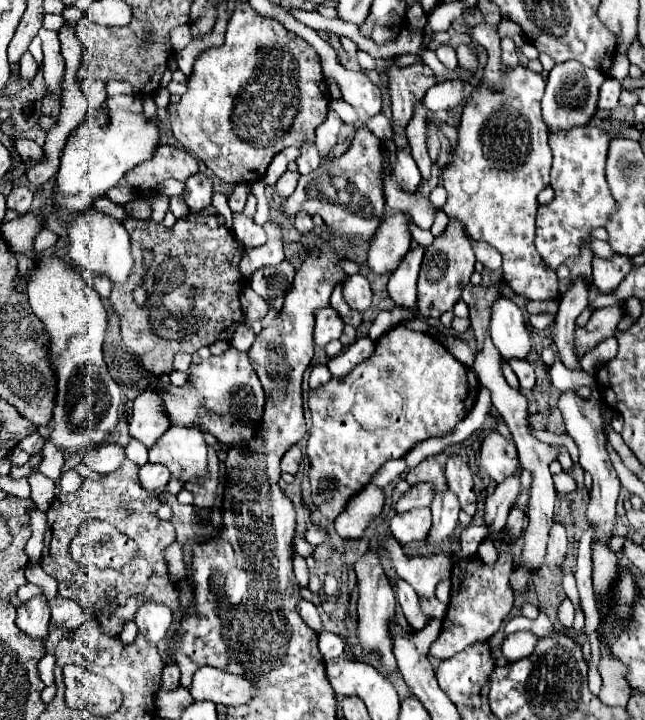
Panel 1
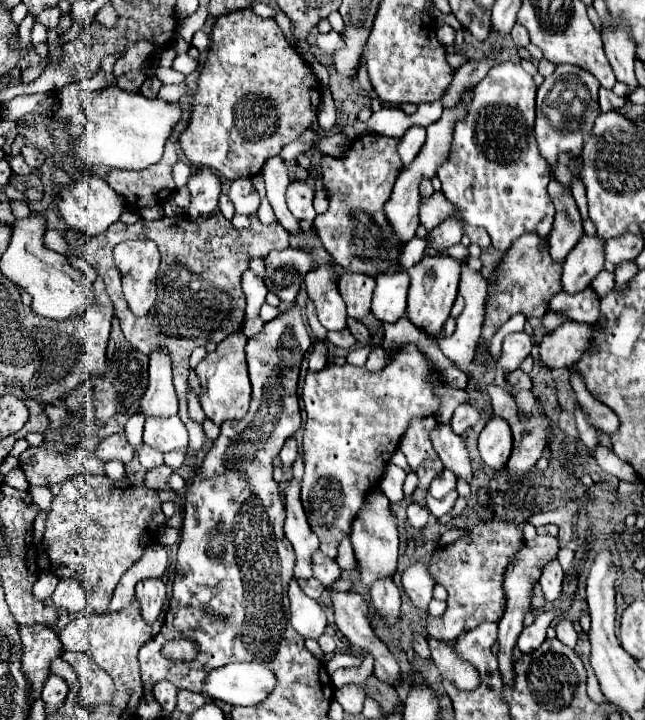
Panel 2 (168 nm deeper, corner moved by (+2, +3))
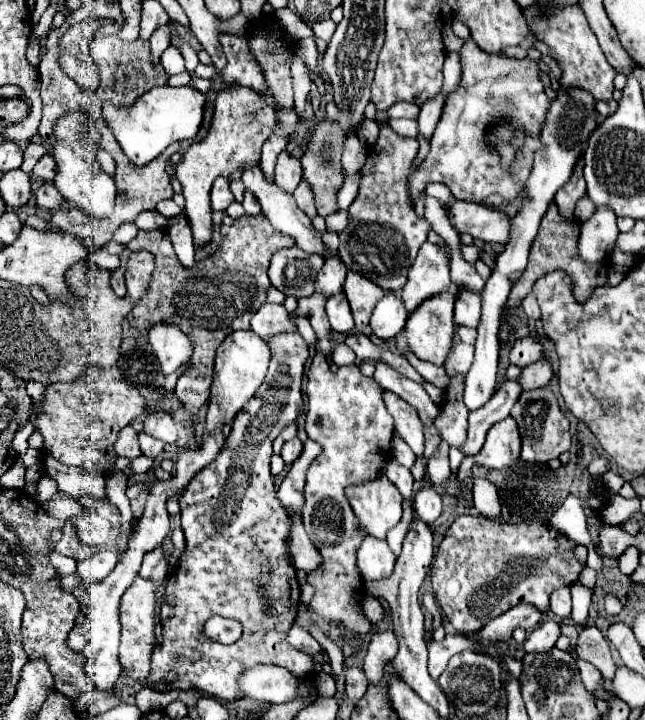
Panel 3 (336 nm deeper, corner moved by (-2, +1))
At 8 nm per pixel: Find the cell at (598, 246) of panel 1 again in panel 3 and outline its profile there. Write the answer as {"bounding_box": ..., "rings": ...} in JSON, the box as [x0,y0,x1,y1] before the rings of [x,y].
{"bounding_box":[575,194,595,222],"rings":[[[585,194],[583,200],[577,200],[577,208],[575,208],[575,218],[579,222],[585,222],[591,214],[595,212],[595,204],[589,200],[589,196]]]}

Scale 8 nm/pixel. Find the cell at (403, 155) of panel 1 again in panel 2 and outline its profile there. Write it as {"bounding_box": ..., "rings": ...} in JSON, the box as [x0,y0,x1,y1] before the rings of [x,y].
{"bounding_box":[397,126,425,168],"rings":[[[413,126],[413,128],[409,128],[405,132],[405,136],[401,138],[401,142],[397,146],[397,152],[399,152],[403,168],[407,168],[417,158],[417,154],[423,148],[423,142],[425,142],[425,128]]]}

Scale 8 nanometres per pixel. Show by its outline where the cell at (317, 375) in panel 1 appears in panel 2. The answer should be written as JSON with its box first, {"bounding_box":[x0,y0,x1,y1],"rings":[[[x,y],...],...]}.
{"bounding_box":[309,340,327,372],"rings":[[[319,340],[317,346],[315,346],[315,350],[309,356],[309,370],[311,372],[319,372],[325,366],[327,366],[327,344]]]}

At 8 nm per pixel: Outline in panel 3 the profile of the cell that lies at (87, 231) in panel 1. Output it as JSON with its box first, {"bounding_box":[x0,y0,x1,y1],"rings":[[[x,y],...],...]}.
{"bounding_box":[53,110,117,218],"rings":[[[85,110],[69,112],[57,118],[57,124],[53,126],[53,134],[57,138],[53,146],[53,156],[57,160],[57,178],[55,178],[57,190],[65,196],[65,200],[71,206],[81,208],[91,218],[109,216],[113,210],[117,190],[115,190],[113,178],[105,174],[99,166],[99,160],[97,160],[99,132],[95,124],[91,122],[91,116]]]}

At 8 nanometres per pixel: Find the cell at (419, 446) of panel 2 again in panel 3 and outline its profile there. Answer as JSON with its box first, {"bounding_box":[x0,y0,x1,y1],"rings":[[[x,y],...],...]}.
{"bounding_box":[383,390,423,456],"rings":[[[389,390],[383,392],[383,400],[387,406],[387,412],[395,420],[395,432],[409,444],[409,448],[417,456],[421,456],[423,454],[423,424],[419,420],[417,410]]]}

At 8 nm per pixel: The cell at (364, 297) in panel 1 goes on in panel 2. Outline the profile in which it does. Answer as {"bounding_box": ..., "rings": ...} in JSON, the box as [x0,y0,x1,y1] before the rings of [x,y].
{"bounding_box":[337,272,375,320],"rings":[[[347,272],[339,278],[337,286],[339,286],[339,294],[347,304],[347,314],[351,318],[361,320],[371,312],[371,298],[375,290],[375,280],[371,276]]]}

